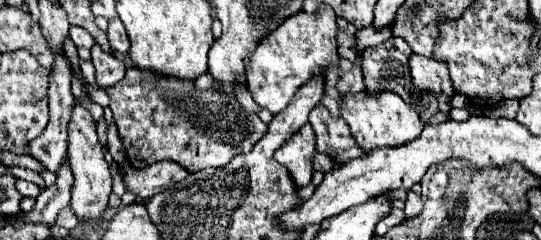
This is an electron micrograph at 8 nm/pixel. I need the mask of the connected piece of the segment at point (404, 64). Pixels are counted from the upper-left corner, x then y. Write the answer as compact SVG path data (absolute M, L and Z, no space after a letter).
M390 38L380 46L362 52L362 74L366 92L380 94L384 90L394 92L404 98L410 106L416 102L416 92L412 86L408 58L412 48L402 38Z

